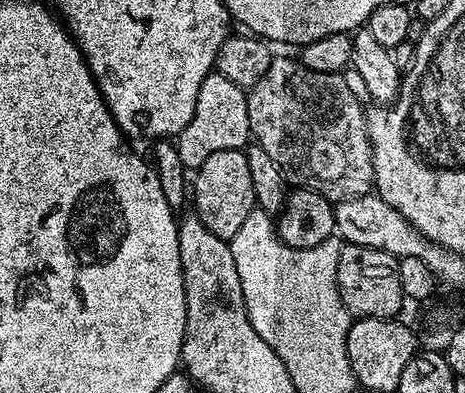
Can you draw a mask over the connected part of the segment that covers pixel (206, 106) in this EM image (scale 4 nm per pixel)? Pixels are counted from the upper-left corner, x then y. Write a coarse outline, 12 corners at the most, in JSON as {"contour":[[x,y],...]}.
{"contour":[[212,70],[177,137],[184,169],[252,139],[247,92]]}

